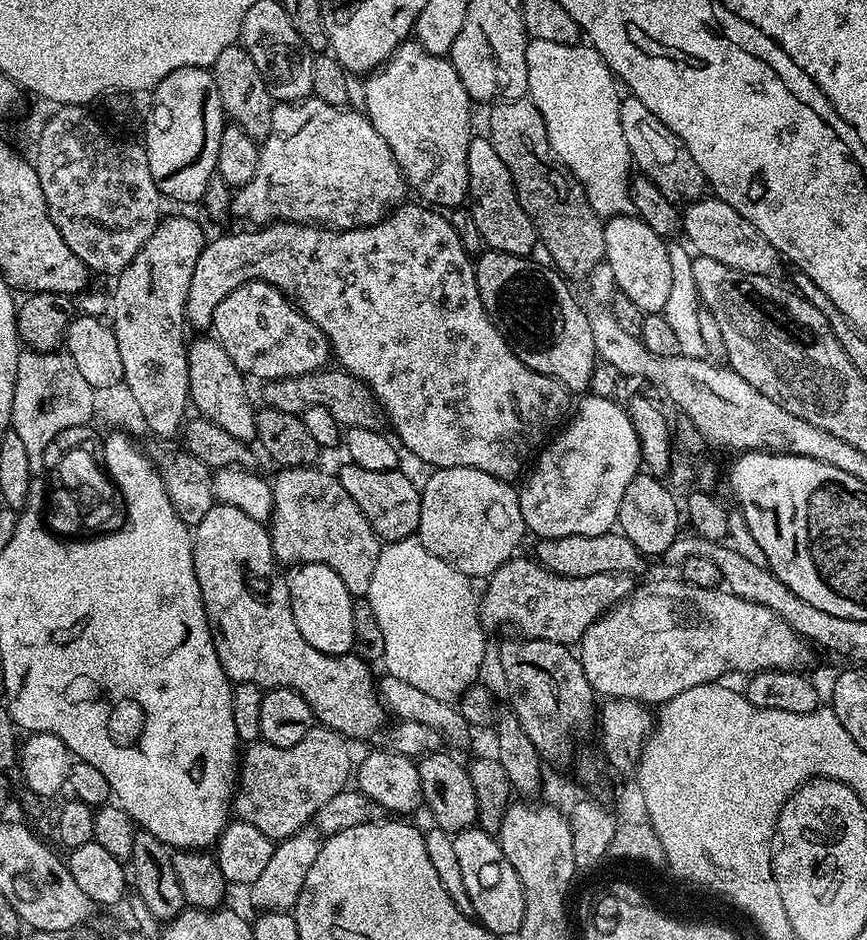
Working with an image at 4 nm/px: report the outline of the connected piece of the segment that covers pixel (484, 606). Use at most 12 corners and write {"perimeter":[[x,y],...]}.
{"perimeter":[[531,555],[487,577],[485,629],[572,646],[634,591],[555,576]]}

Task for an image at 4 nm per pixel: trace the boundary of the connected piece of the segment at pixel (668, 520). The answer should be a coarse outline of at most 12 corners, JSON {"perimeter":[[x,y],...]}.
{"perimeter":[[637,472],[619,531],[646,558],[682,532],[681,505],[659,475]]}

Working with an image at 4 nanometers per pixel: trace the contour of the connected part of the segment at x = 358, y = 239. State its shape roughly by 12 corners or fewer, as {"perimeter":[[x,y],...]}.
{"perimeter":[[443,211],[209,239],[264,280],[405,453],[515,481],[570,393],[514,354]]}

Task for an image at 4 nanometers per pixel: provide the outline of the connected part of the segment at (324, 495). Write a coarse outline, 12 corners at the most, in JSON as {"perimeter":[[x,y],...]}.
{"perimeter":[[281,467],[281,565],[325,564],[367,597],[382,541],[339,479]]}

